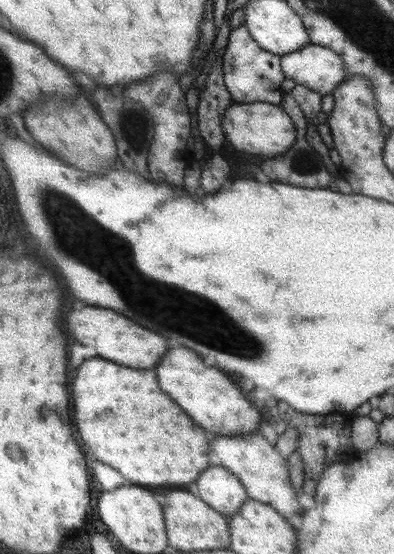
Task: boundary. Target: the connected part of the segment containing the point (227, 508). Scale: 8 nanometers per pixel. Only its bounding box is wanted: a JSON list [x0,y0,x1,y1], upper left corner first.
[197,465,249,517]

